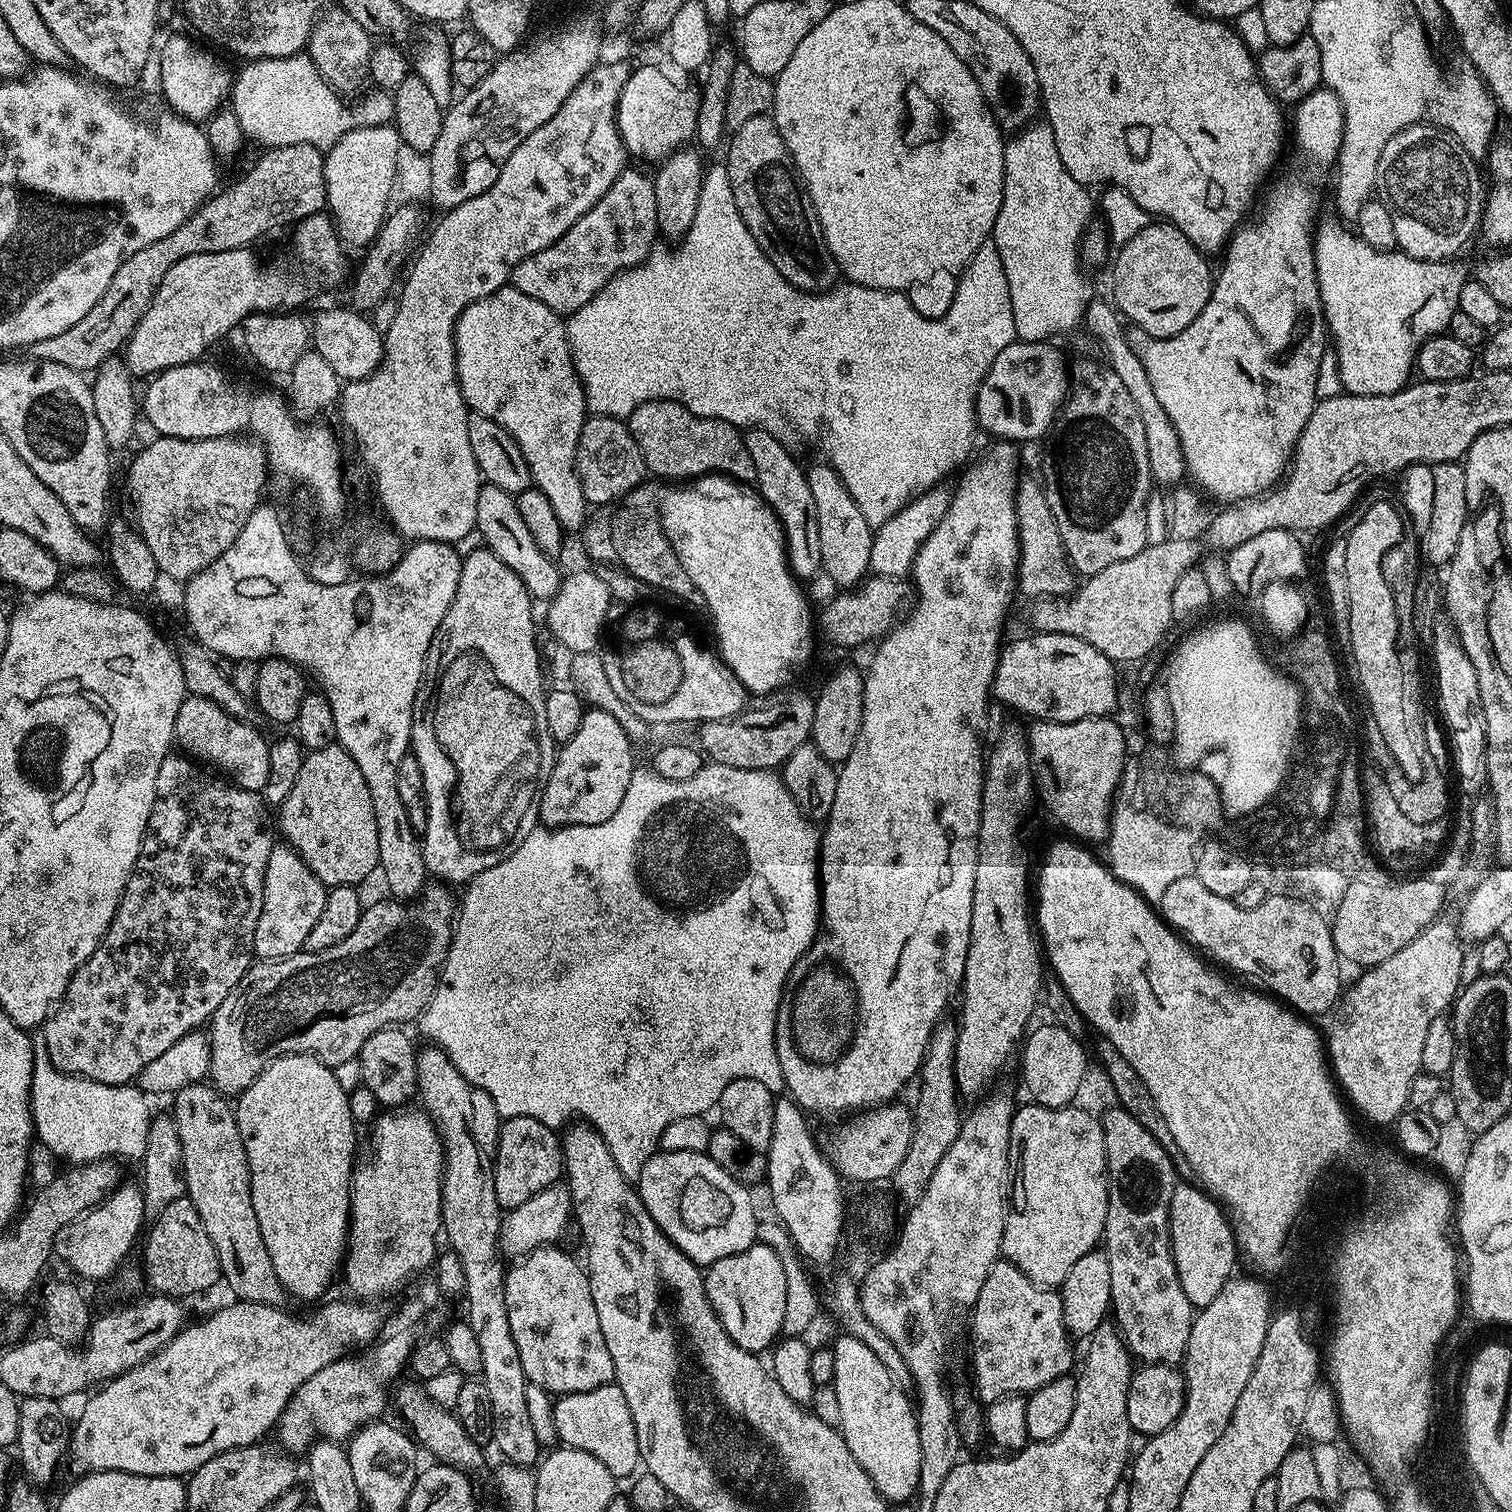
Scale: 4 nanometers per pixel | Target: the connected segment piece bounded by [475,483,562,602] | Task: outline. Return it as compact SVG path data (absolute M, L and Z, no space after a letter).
M489 483L481 486L478 490L475 528L482 534L486 547L495 556L502 558L502 562L506 562L506 566L510 566L510 570L514 570L518 578L522 578L522 586L526 586L533 598L541 602L552 599L553 594L560 589L562 572L556 569L557 561L545 555L534 542L526 522L522 522L522 517L518 515L513 493L498 490L498 486Z

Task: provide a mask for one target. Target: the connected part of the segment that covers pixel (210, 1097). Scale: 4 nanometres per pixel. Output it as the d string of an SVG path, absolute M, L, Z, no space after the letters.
M208 1082L190 1084L178 1090L171 1100L170 1115L178 1126L178 1142L182 1142L186 1195L194 1210L198 1210L198 1218L202 1218L202 1226L206 1226L206 1235L210 1237L210 1242L214 1242L223 1283L228 1283L236 1300L284 1308L290 1297L282 1282L278 1282L278 1274L274 1274L274 1262L270 1262L266 1242L262 1242L262 1230L258 1230L258 1218L254 1218L250 1166L246 1162L246 1146L242 1146L242 1134L238 1134L235 1107L230 1103L229 1097Z

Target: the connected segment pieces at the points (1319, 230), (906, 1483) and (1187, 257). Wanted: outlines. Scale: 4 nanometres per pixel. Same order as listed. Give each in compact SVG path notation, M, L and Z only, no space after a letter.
M1340 218L1336 220L1321 219L1314 228L1314 239L1312 249L1314 250L1314 262L1316 263L1316 277L1318 278L1318 290L1320 291L1320 301L1324 307L1324 322L1330 333L1331 339L1336 340L1334 351L1338 362L1338 374L1340 375L1340 387L1345 393L1353 396L1373 396L1374 394L1394 394L1399 388L1405 387L1409 383L1408 375L1413 375L1416 362L1416 351L1421 344L1428 341L1431 336L1439 336L1445 331L1450 322L1450 318L1458 310L1458 294L1462 290L1464 281L1469 279L1470 272L1463 268L1460 262L1431 262L1429 260L1419 260L1407 253L1399 250L1383 252L1370 242L1366 242L1362 237L1356 235L1355 231L1348 232L1345 221Z
M840 1334L834 1341L834 1387L838 1394L838 1403L842 1409L842 1418L838 1425L844 1435L846 1446L850 1446L850 1454L866 1470L870 1482L878 1490L878 1494L889 1502L908 1502L916 1496L918 1486L918 1466L922 1466L922 1450L918 1442L918 1426L913 1401L905 1389L900 1388L890 1378L885 1366L878 1360L873 1350L866 1343L860 1342L847 1334Z
M1149 222L1130 242L1119 245L1120 252L1111 261L1112 266L1112 296L1119 315L1129 325L1140 328L1148 336L1156 340L1165 340L1174 334L1182 334L1198 314L1202 314L1202 306L1212 296L1212 285L1214 283L1214 268L1208 265L1209 257L1199 252L1173 224L1167 222Z

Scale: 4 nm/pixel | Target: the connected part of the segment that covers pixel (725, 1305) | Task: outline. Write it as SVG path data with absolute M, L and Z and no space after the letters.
M768 1242L751 1244L749 1248L738 1254L730 1254L730 1258L722 1258L718 1262L707 1265L704 1272L704 1289L726 1334L742 1350L757 1354L767 1353L777 1343L778 1337L783 1333L786 1318L785 1257L779 1256L770 1245L772 1244Z

